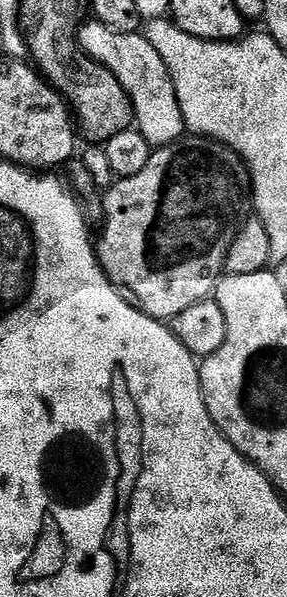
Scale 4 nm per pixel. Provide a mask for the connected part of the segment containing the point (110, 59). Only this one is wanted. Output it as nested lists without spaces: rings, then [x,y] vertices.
[[[90,20],[79,30],[79,42],[82,53],[88,58],[107,66],[123,83],[131,98],[131,105],[137,115],[137,129],[152,147],[167,146],[184,137],[183,110],[179,95],[175,92],[175,83],[167,70],[165,60],[153,48],[153,44],[142,33],[118,34],[98,20]]]

